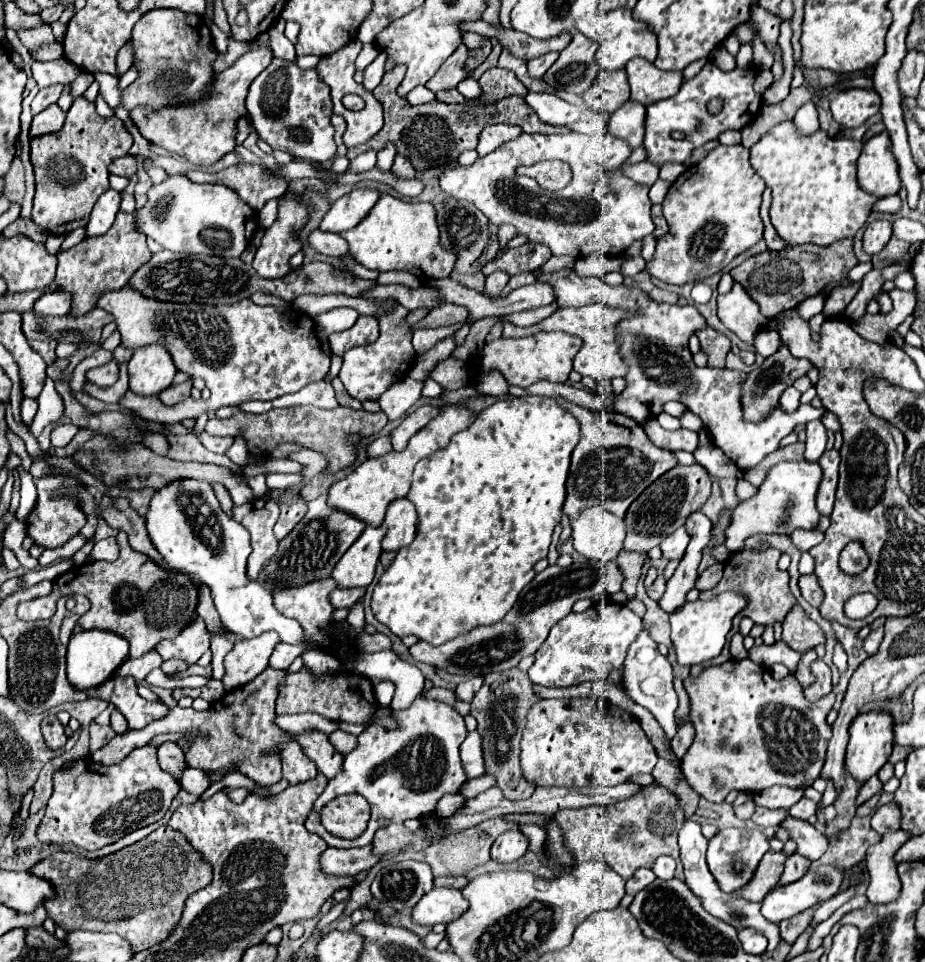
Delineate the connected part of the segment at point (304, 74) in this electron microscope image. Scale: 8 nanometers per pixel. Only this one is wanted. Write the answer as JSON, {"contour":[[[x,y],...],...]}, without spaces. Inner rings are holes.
{"contour":[[[272,59],[270,67],[264,69],[250,85],[250,93],[246,97],[246,109],[252,119],[252,125],[260,139],[264,139],[272,149],[282,149],[290,153],[292,157],[306,159],[310,163],[324,163],[334,159],[336,155],[336,143],[334,143],[334,127],[330,123],[332,117],[332,101],[330,101],[330,89],[324,81],[320,81],[318,73],[314,69],[304,71],[296,63],[288,63],[282,59]]]}

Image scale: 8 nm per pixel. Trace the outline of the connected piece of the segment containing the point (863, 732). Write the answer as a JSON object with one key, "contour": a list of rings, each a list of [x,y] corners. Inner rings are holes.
{"contour":[[[882,709],[860,713],[852,721],[850,743],[848,743],[848,751],[846,751],[846,771],[852,773],[856,777],[856,781],[860,781],[860,783],[868,781],[888,761],[888,757],[892,753],[892,745],[894,745],[892,729],[894,729],[894,719],[888,711],[882,711]]]}

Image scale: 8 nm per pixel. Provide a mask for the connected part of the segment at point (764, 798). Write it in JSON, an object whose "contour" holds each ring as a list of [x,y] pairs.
{"contour":[[[768,787],[768,789],[762,789],[758,793],[754,793],[754,803],[758,807],[772,807],[772,809],[790,809],[798,799],[802,799],[802,793],[804,793],[804,787],[800,789],[790,789],[790,787]]]}

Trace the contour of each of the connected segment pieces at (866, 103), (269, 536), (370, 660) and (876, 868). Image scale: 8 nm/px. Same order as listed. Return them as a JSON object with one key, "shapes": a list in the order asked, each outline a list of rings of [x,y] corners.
{"shapes":[[[[844,89],[832,97],[830,111],[842,127],[860,127],[880,111],[880,95],[870,89]]],[[[260,498],[248,505],[234,507],[234,519],[248,529],[252,535],[252,555],[248,559],[248,577],[258,579],[262,565],[276,553],[278,541],[272,533],[280,514],[279,503],[272,499]]],[[[378,651],[378,653],[362,653],[352,655],[350,659],[342,659],[342,665],[368,677],[368,679],[390,679],[396,685],[394,699],[390,707],[394,711],[406,709],[424,689],[424,675],[418,667],[402,661],[394,651]]],[[[904,831],[884,833],[878,843],[866,849],[866,869],[870,873],[870,885],[866,889],[868,901],[884,905],[900,895],[900,879],[896,873],[896,851],[908,841]]]]}

